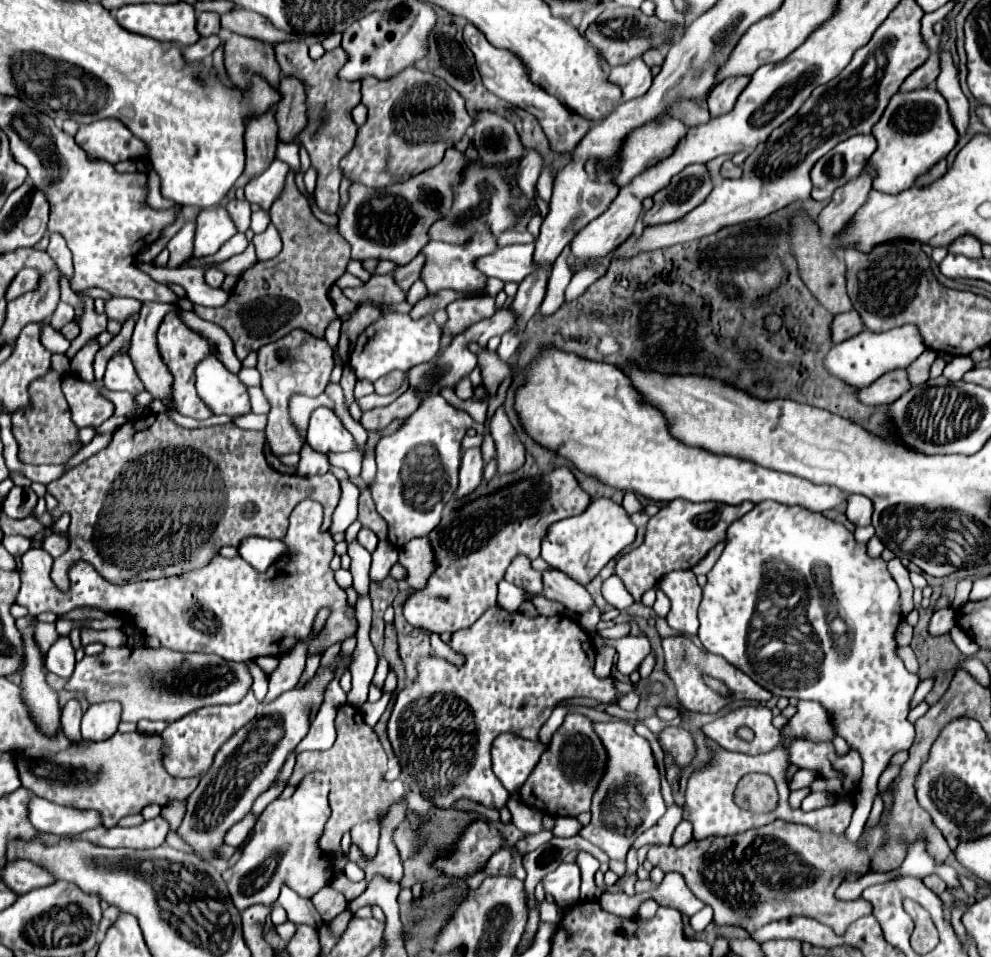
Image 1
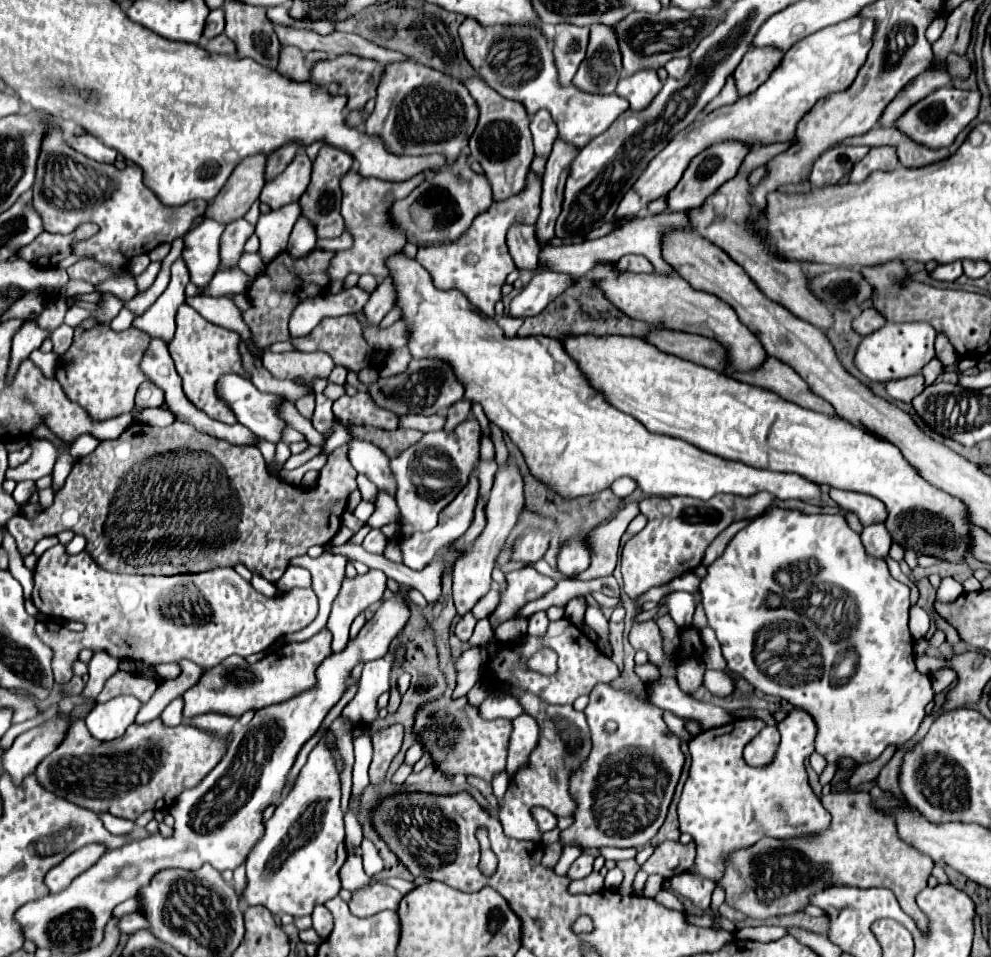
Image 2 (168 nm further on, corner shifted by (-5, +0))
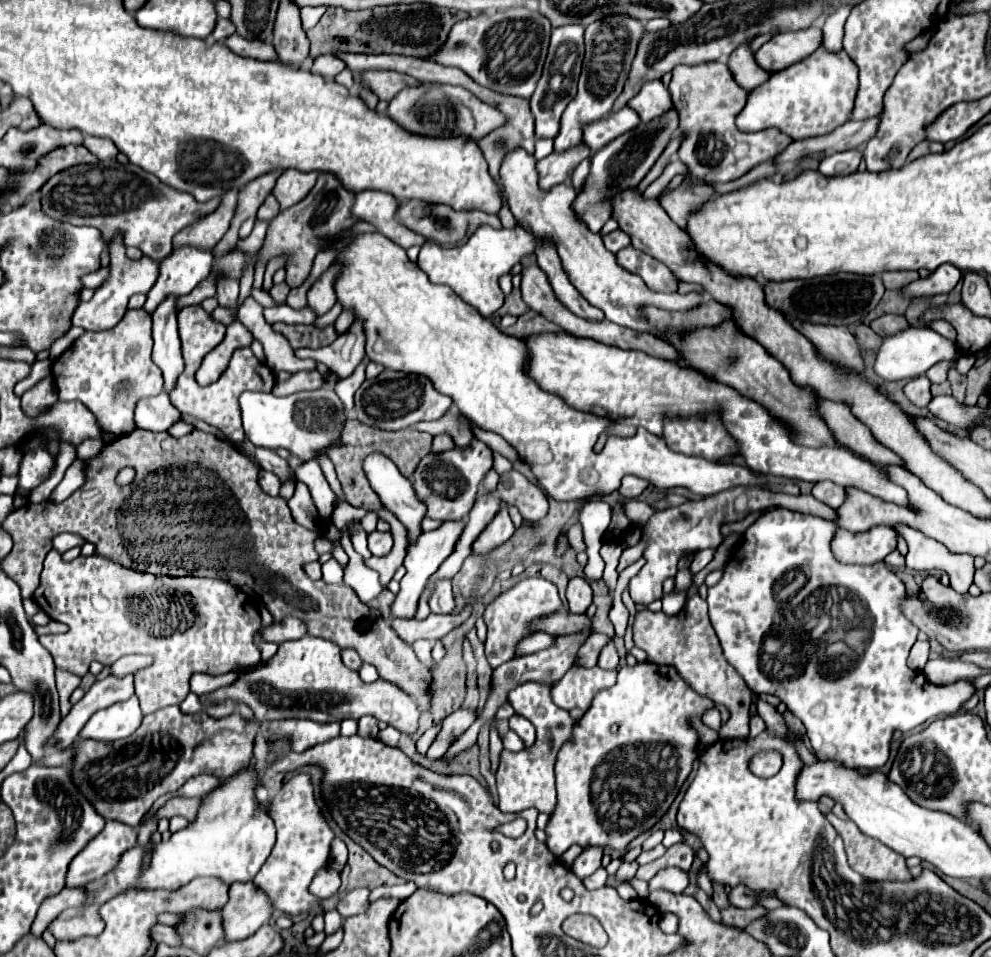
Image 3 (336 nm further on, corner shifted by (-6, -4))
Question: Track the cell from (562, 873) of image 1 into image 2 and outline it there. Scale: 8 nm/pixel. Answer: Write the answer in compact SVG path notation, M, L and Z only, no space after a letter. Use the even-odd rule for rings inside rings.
M581 854L581 856L571 864L567 876L569 876L571 880L581 880L581 878L589 876L591 870L593 870L593 862L595 862L595 856L593 856L593 854Z

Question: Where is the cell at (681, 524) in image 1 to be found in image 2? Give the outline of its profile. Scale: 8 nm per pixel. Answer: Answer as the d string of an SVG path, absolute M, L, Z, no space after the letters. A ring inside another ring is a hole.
M757 492L757 496L713 496L713 500L693 500L685 496L645 498L641 514L647 516L647 526L635 534L623 548L623 590L631 600L637 600L653 586L671 582L673 578L693 572L705 554L705 548L733 522L749 520L765 512L773 502L773 494Z

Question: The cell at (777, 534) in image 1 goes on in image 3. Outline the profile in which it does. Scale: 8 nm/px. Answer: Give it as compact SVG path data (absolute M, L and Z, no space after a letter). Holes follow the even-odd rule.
M786 508L768 510L764 516L760 516L760 518L746 530L746 534L744 534L744 538L742 538L742 540L746 540L746 558L732 558L732 560L728 560L728 564L724 566L724 574L722 574L720 582L718 582L716 586L708 588L708 612L710 612L710 622L712 622L714 630L716 630L716 636L718 636L718 640L720 640L720 646L722 646L722 650L724 650L724 656L726 656L728 664L732 664L732 666L736 668L736 672L746 680L746 684L748 684L748 688L750 688L752 692L756 692L756 694L764 694L764 692L766 692L766 694L778 696L778 698L788 706L788 710L790 710L796 718L802 720L802 724L806 726L806 736L808 736L808 740L810 740L810 744L812 744L814 754L818 756L818 760L832 760L832 762L838 762L838 764L842 764L842 766L846 766L846 768L856 768L856 770L860 770L860 768L878 770L878 768L882 768L882 766L886 764L886 760L888 760L890 740L892 740L892 734L894 734L896 730L900 730L900 732L912 732L914 728L922 726L926 720L932 720L932 718L936 718L936 716L956 714L956 712L960 710L960 706L962 706L962 702L966 702L966 700L974 694L974 686L968 684L968 682L964 682L964 680L954 682L954 684L948 684L948 686L936 686L936 684L930 684L920 670L908 668L906 660L908 660L910 648L912 648L914 642L916 642L918 628L916 628L916 626L904 616L904 612L902 612L902 602L904 602L904 598L908 596L904 582L902 582L884 562L876 562L874 566L842 564L842 562L838 562L836 556L834 556L834 552L832 552L832 546L830 546L834 534L836 534L834 524L832 524L830 520L820 518L820 516L802 514L802 512L794 512L794 510L786 510ZM796 570L802 570L802 574L804 574L804 578L806 578L806 584L788 584L788 582L786 582L786 574L788 574L788 572L792 574L792 572L796 572ZM834 588L836 588L836 600L838 600L838 594L842 594L842 596L846 594L846 598L856 600L856 604L864 608L864 616L862 616L864 620L860 620L856 628L850 628L850 630L856 630L856 634L852 634L852 646L854 646L854 642L858 642L858 638L860 638L860 634L862 634L862 650L846 650L846 654L828 656L828 654L824 654L824 652L820 650L820 644L818 644L818 640L812 636L812 630L814 630L814 626L820 622L820 616L822 616L820 600L826 600L828 596L832 598L832 592L828 594L828 590L834 590ZM802 602L804 602L804 636L802 636L802 618L798 616L798 608L802 606ZM774 638L782 642L780 648L772 648L772 646L766 648L768 644L774 644Z

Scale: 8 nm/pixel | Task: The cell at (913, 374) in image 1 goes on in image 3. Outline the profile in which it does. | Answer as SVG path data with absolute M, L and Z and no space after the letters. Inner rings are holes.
M950 360L950 362L938 362L938 364L934 364L934 366L926 372L926 376L928 376L934 384L942 384L942 382L946 382L948 372L950 372L954 366L956 366L956 360Z

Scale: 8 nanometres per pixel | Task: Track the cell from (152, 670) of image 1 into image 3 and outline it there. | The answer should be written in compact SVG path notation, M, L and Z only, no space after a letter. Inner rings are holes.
M316 636L282 642L276 656L266 660L260 668L244 672L232 684L204 694L200 700L204 706L222 704L226 700L246 704L250 710L254 710L258 720L308 718L316 722L340 722L346 718L358 720L372 714L378 720L396 726L404 734L412 734L418 728L420 716L416 702L406 692L386 680L376 680L374 684L362 682L358 672L344 666L340 646Z

